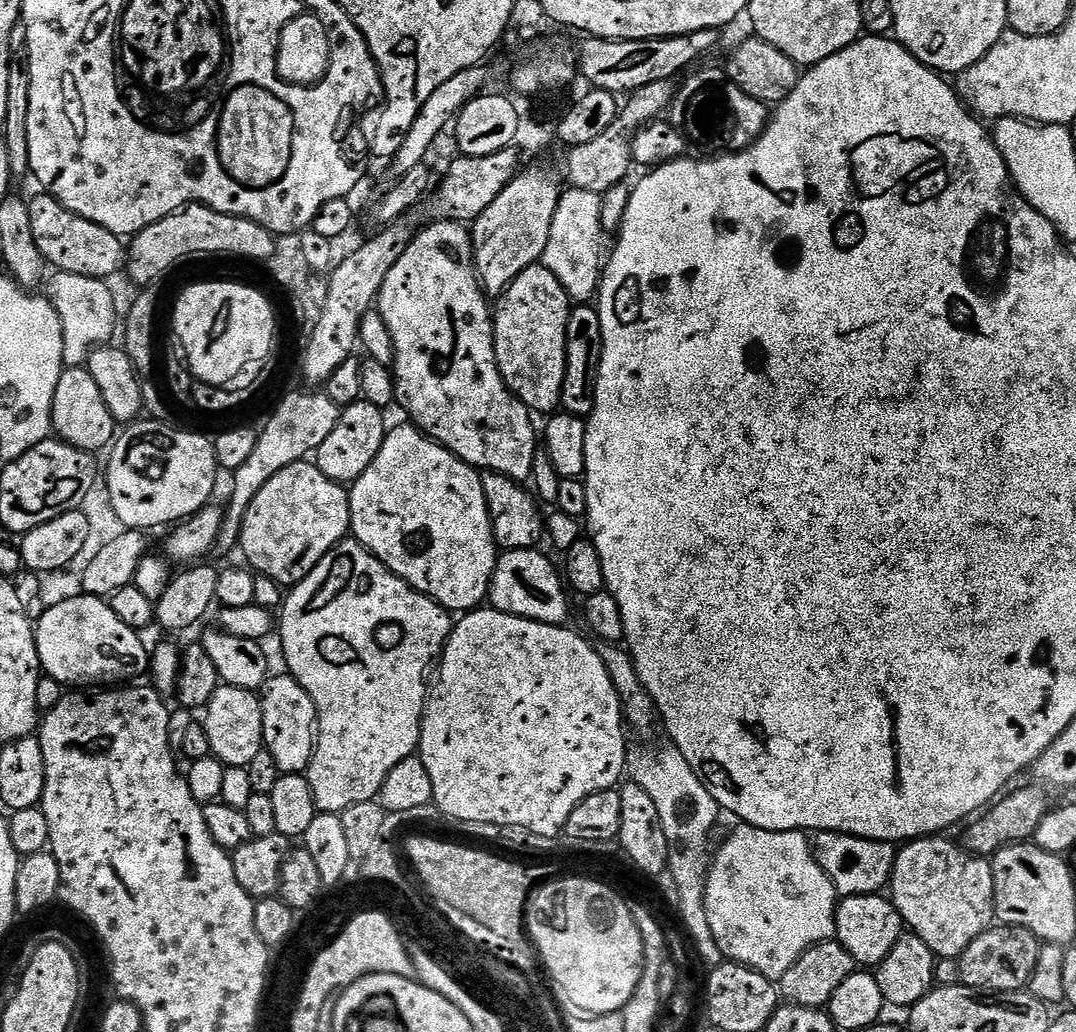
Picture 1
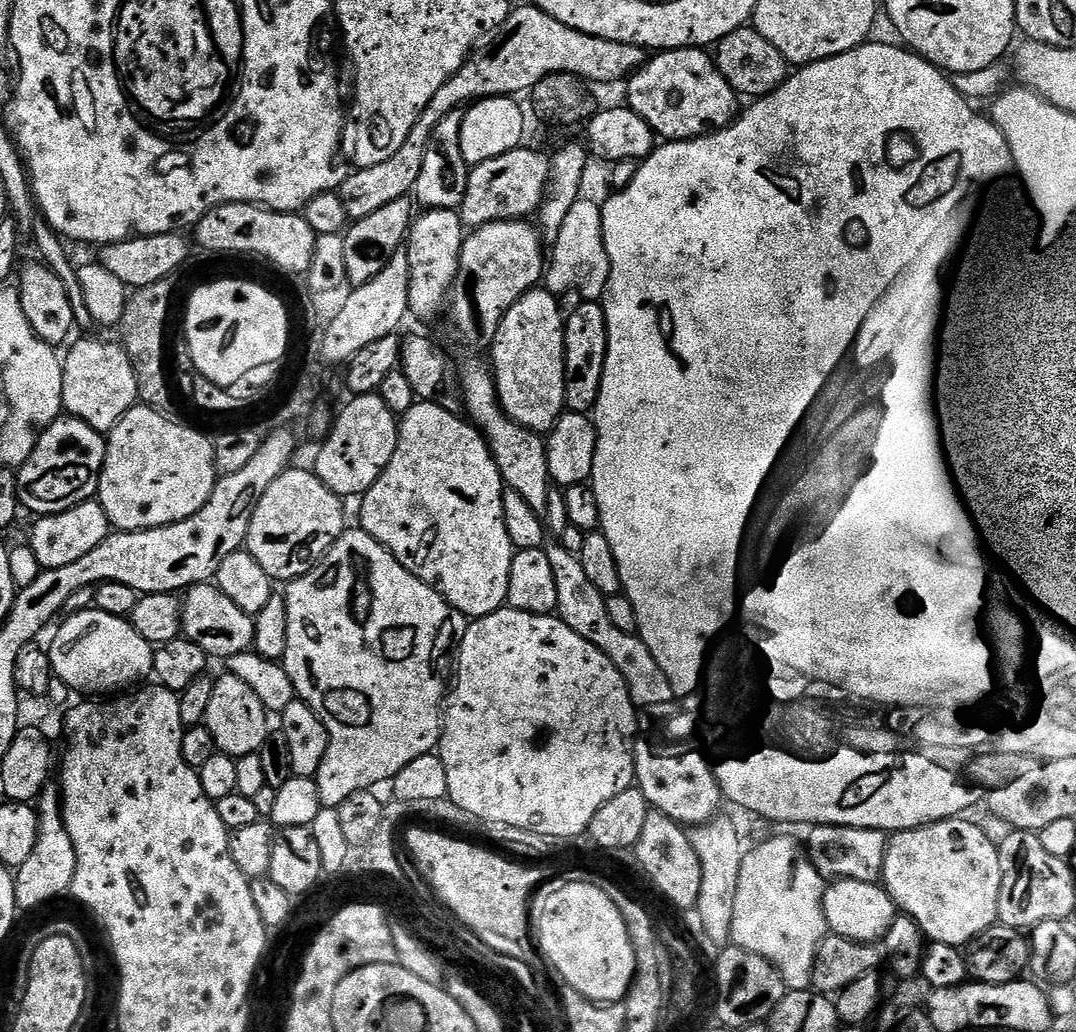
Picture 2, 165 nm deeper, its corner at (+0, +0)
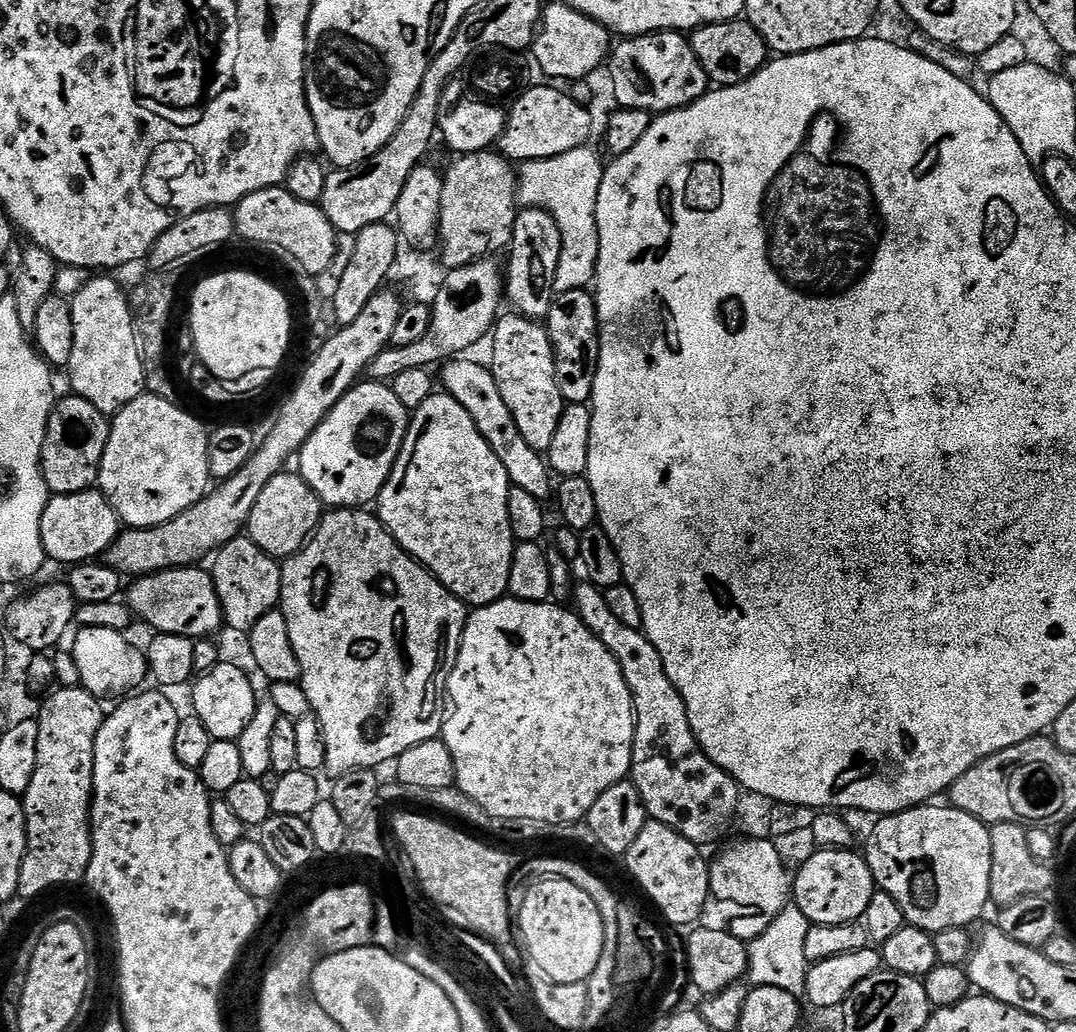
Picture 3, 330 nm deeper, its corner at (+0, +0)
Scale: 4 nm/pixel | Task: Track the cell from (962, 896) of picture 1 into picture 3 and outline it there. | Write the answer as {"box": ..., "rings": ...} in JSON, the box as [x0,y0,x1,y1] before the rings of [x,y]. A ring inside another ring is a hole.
{"box":[866,802,992,934],"rings":[[[929,802],[921,804],[919,808],[879,817],[866,836],[868,841],[866,859],[872,877],[876,879],[877,889],[890,894],[890,898],[898,902],[905,921],[911,927],[933,934],[951,928],[968,928],[983,914],[984,907],[989,907],[992,898],[990,894],[991,833],[992,829],[989,825],[983,824],[970,814],[951,806],[943,808],[940,802]]]}

